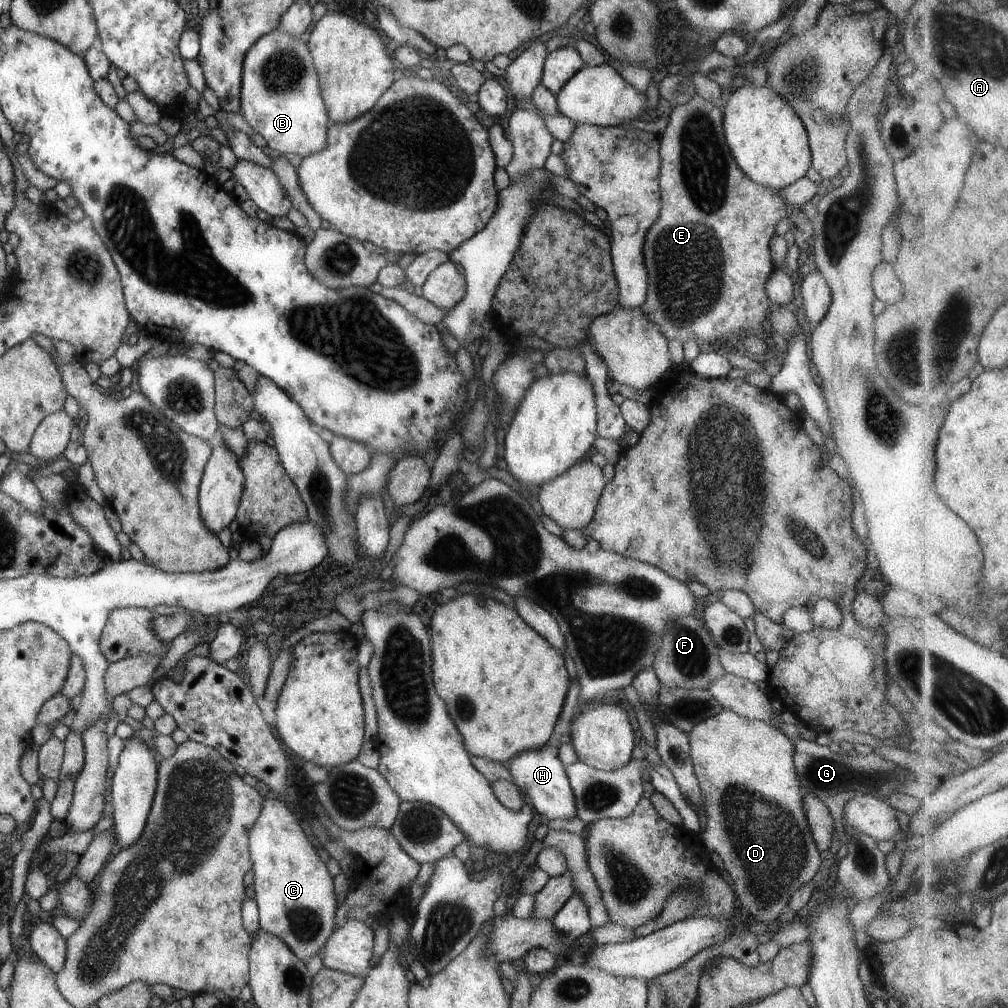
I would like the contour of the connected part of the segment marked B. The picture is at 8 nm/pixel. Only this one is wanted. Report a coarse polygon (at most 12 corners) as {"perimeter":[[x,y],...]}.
{"perimeter":[[274,29],[245,54],[240,112],[282,155],[331,124],[307,43]]}

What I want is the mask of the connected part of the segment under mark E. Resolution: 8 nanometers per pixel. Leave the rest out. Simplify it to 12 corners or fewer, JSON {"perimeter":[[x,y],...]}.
{"perimeter":[[696,94],[660,139],[641,309],[668,340],[744,340],[788,212]]}

